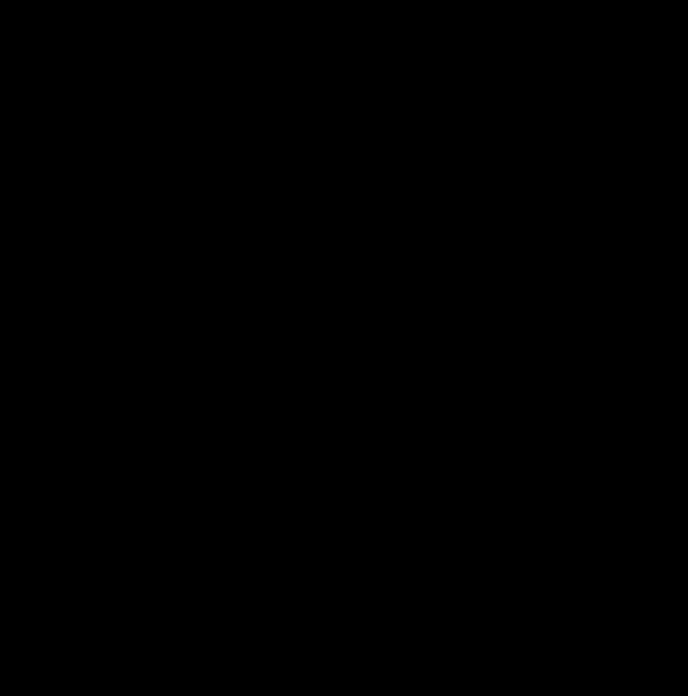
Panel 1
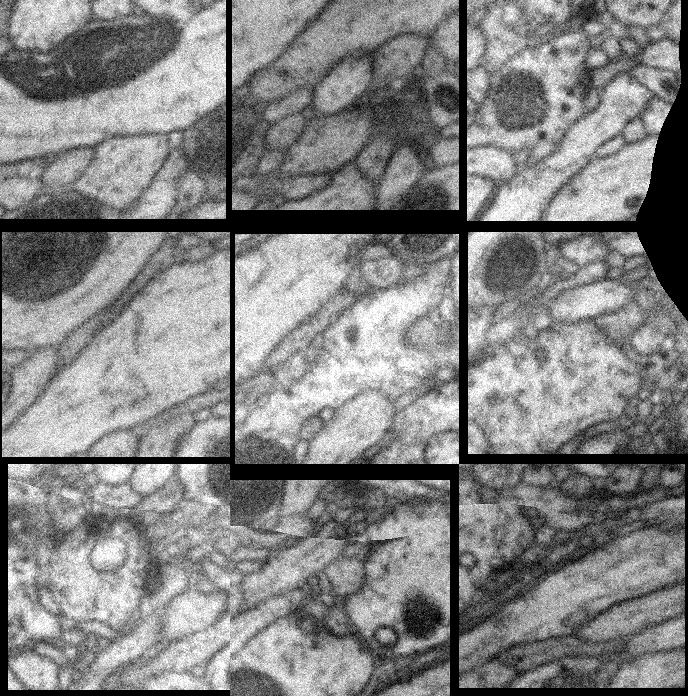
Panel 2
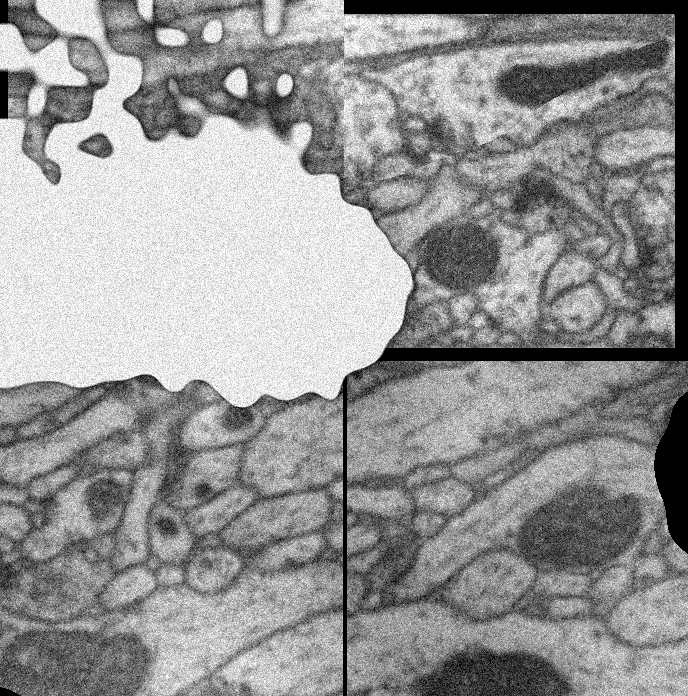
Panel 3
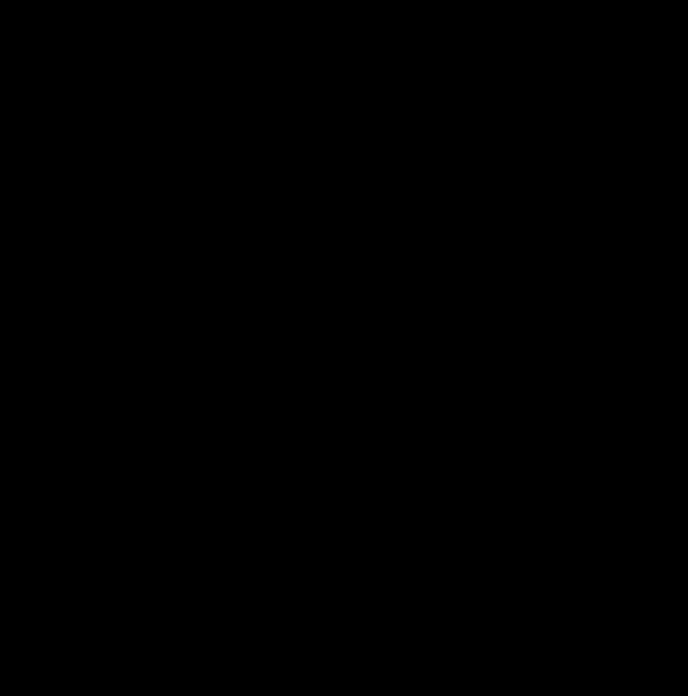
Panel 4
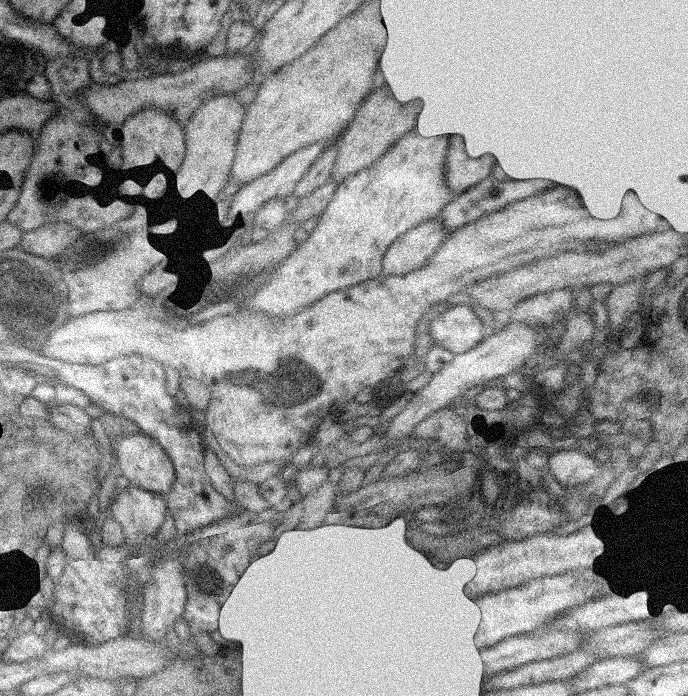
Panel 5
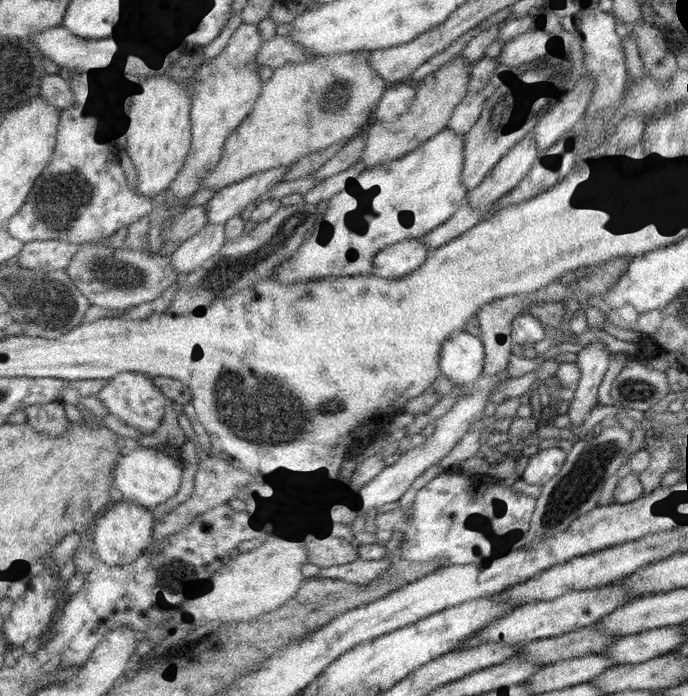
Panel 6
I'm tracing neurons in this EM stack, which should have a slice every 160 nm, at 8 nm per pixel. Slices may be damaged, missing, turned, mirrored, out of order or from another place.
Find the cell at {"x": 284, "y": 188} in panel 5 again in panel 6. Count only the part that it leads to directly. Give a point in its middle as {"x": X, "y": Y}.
{"x": 230, "y": 201}

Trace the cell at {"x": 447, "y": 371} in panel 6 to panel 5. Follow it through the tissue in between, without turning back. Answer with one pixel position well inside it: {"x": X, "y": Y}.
{"x": 456, "y": 330}

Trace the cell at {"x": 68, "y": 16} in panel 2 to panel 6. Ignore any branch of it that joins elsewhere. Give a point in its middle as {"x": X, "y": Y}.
{"x": 98, "y": 6}

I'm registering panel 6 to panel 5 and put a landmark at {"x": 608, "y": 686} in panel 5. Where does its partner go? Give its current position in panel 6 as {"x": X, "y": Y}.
{"x": 614, "y": 673}

